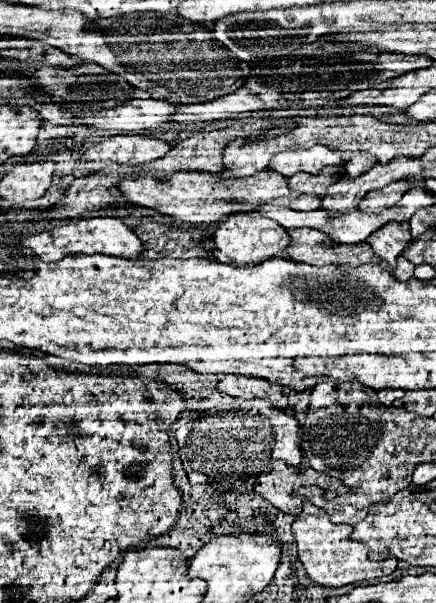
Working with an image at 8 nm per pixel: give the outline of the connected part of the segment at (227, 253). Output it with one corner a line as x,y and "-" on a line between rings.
251,214
229,216
225,222
219,224
213,238
215,238
215,250
213,250
215,260
231,266
255,266
267,258
283,254
291,242
289,232
281,224
261,216
251,218

